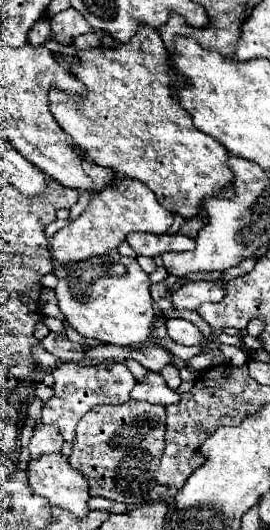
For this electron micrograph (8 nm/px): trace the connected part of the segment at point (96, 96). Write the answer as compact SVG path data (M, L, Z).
M139 26L137 34L129 42L115 40L113 48L101 46L103 36L103 30L91 30L71 38L77 50L77 62L71 64L71 74L83 82L85 94L73 96L55 86L49 90L51 114L67 134L69 142L75 144L89 162L119 176L141 180L169 212L183 218L197 216L203 196L231 196L231 190L221 192L223 188L231 186L231 170L227 170L229 152L215 138L197 130L191 122L191 116L171 96L169 54L159 32L151 26Z

